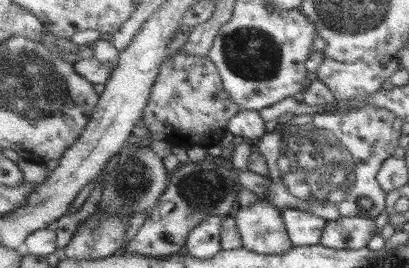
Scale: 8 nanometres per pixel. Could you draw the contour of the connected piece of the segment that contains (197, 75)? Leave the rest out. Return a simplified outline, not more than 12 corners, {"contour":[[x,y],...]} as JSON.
{"contour":[[172,53],[143,119],[172,147],[214,147],[241,111],[214,63]]}

